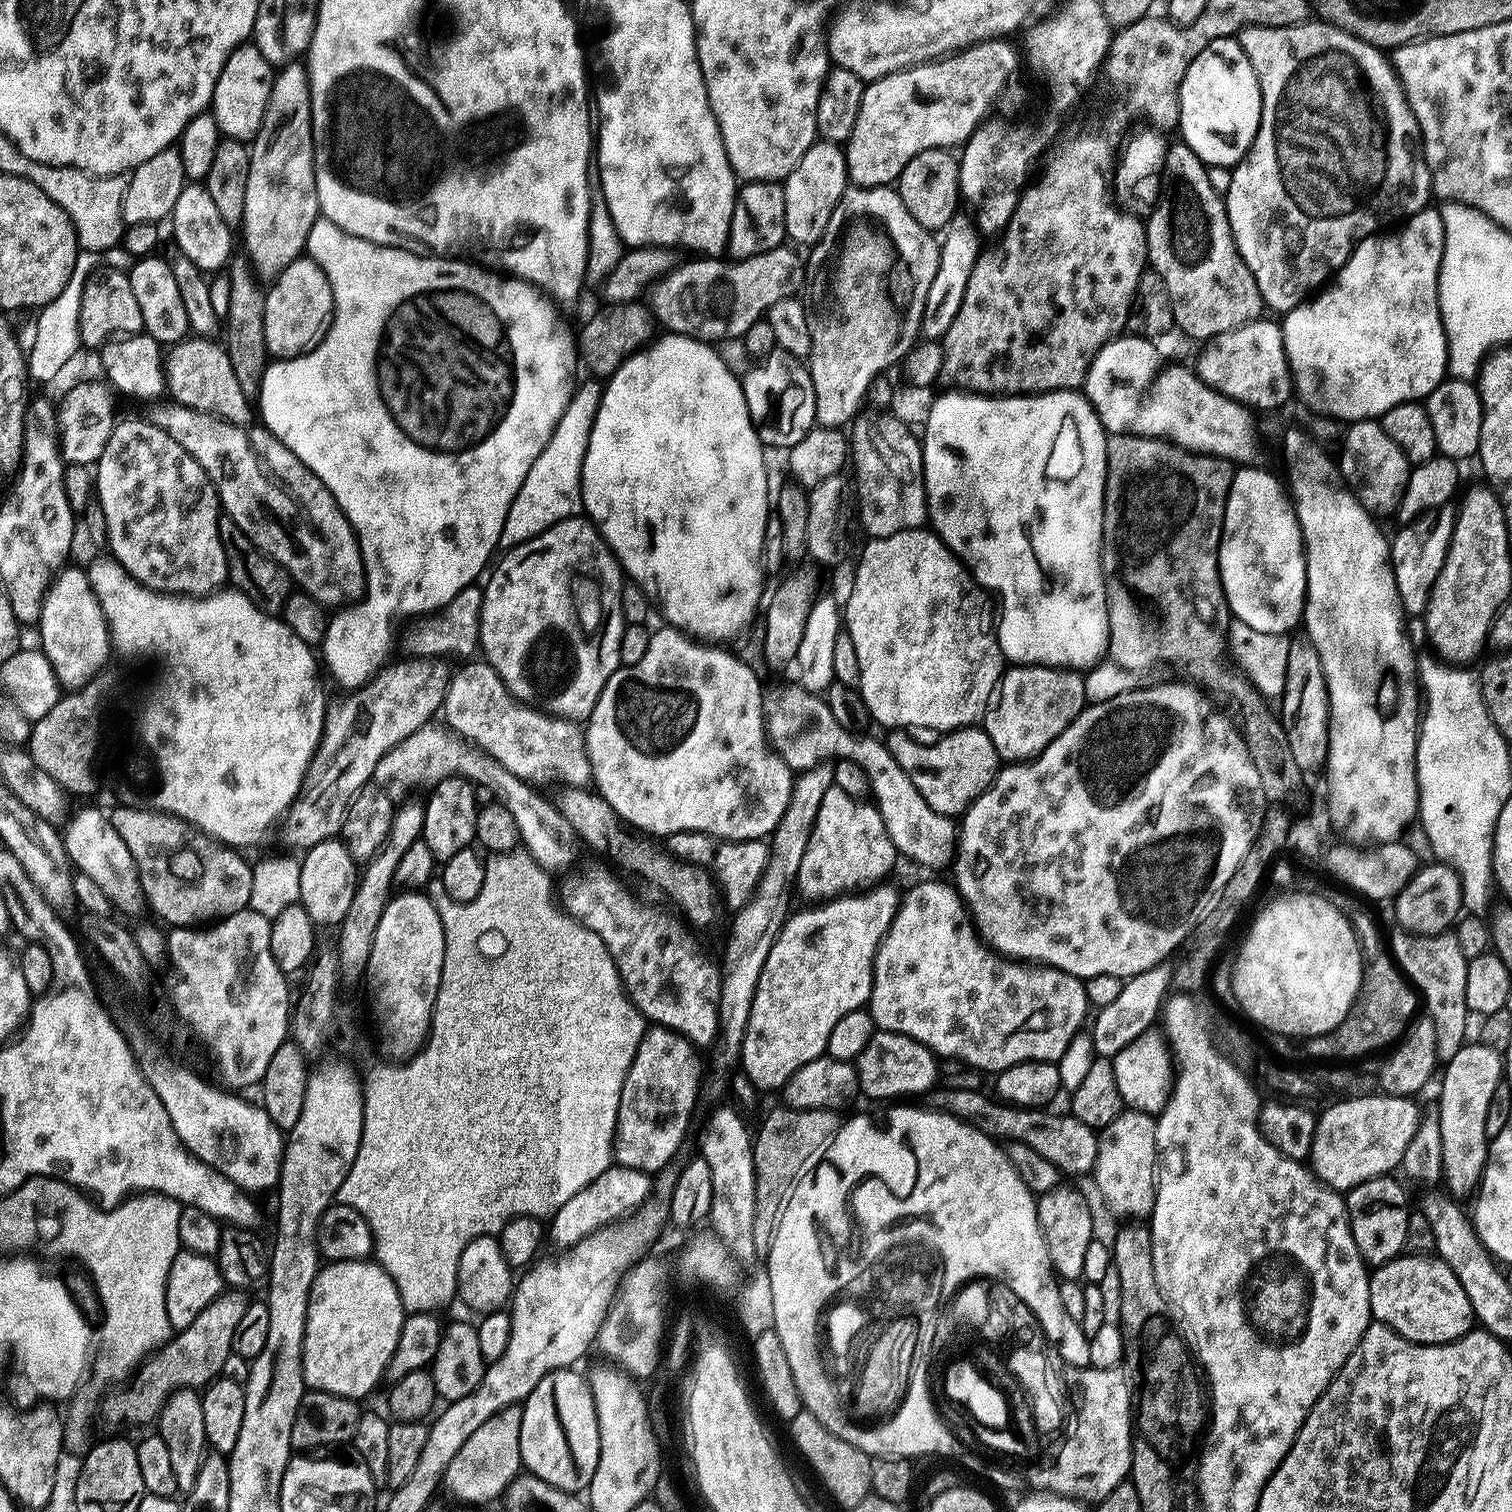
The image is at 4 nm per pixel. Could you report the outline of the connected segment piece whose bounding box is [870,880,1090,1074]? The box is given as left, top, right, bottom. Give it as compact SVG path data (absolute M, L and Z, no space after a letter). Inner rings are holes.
M924 880L921 884L914 885L908 893L906 891L903 893L900 909L896 912L896 917L892 920L892 925L888 928L888 933L884 936L880 949L876 951L876 969L872 972L870 1011L873 1025L881 1032L897 1032L903 1036L909 1036L918 1043L931 1048L937 1057L953 1056L954 1059L965 1060L966 1063L973 1064L976 1068L985 1068L986 1071L992 1072L991 1074L999 1074L1005 1068L1021 1064L1027 1060L1059 1062L1062 1054L1067 1050L1068 1044L1071 1043L1073 1035L1083 1029L1080 1027L1083 1026L1088 1012L1090 1013L1090 1005L1086 998L1084 980L1081 977L1066 974L1059 968L1029 966L1027 963L1013 962L1011 959L1003 958L998 954L993 955L978 937L973 921L970 919L969 911L955 887L951 883L943 884L940 880Z

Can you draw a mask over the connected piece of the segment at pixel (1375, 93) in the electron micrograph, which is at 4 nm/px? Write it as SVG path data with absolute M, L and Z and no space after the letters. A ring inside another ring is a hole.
M1323 22L1312 23L1295 24L1289 28L1245 26L1238 33L1240 49L1248 55L1250 66L1254 66L1254 74L1258 78L1260 125L1248 155L1232 168L1230 190L1226 194L1228 221L1232 227L1232 237L1236 239L1236 249L1240 251L1240 256L1246 262L1250 274L1254 274L1258 282L1260 297L1264 299L1269 309L1273 308L1274 311L1280 312L1279 314L1287 314L1290 309L1305 303L1309 294L1315 293L1329 277L1340 271L1358 246L1358 242L1362 242L1367 236L1377 235L1381 230L1397 222L1407 220L1409 216L1418 214L1422 209L1429 207L1432 196L1432 176L1428 172L1428 163L1424 160L1420 127L1410 110L1393 61L1389 57L1387 60L1384 57L1387 55L1381 49L1362 42L1341 28Z

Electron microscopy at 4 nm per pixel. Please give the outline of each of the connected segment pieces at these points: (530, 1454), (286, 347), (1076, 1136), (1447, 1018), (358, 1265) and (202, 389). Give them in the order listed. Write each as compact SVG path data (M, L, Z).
M559 1368L550 1374L546 1374L542 1378L542 1382L538 1382L538 1386L534 1386L532 1393L522 1401L522 1407L520 1444L523 1467L525 1469L529 1468L529 1470L533 1472L533 1477L535 1477L536 1480L545 1480L550 1486L561 1488L564 1492L576 1494L581 1490L587 1489L588 1485L592 1483L592 1479L596 1473L596 1467L600 1461L600 1427L598 1426L598 1418L596 1417L596 1397L590 1384L588 1388L587 1382L576 1373L576 1370L573 1370L572 1368Z
M301 258L290 262L280 271L280 275L271 281L272 289L267 289L264 310L265 346L267 355L272 358L291 358L302 356L316 347L328 333L334 315L334 294L330 282L323 270L311 258Z
M952 1088L949 1092L939 1092L935 1093L935 1107L939 1111L957 1120L978 1122L980 1131L997 1141L1030 1146L1034 1154L1042 1154L1042 1158L1046 1158L1046 1162L1053 1164L1065 1177L1080 1176L1083 1172L1091 1173L1095 1169L1100 1146L1097 1129L1078 1122L1076 1116L1059 1116L1056 1112L1048 1112L1052 1110L1018 1108L991 1095L983 1096L972 1088Z
M1396 930L1390 940L1390 951L1405 977L1418 989L1427 1015L1436 1027L1438 1042L1437 1057L1447 1062L1464 1047L1468 1032L1468 1003L1466 1002L1466 970L1468 959L1458 946L1458 938L1451 931L1440 932L1437 936L1418 936L1403 930Z
M337 1260L328 1262L317 1272L312 1289L308 1295L308 1311L304 1317L304 1334L302 1343L304 1346L304 1382L309 1389L318 1392L333 1392L339 1396L351 1396L353 1398L361 1398L367 1392L372 1392L376 1388L376 1383L380 1379L385 1379L388 1371L388 1364L391 1362L392 1355L398 1346L399 1335L402 1334L404 1319L406 1313L404 1304L400 1300L398 1290L394 1286L394 1282L390 1278L390 1274L380 1267L379 1263L369 1262L368 1260Z
M212 338L192 339L181 341L166 356L166 384L170 396L172 392L172 400L186 408L216 416L219 420L228 420L231 424L251 425L254 408L248 405L251 404L249 397L244 395L242 386L238 386L238 378L234 378L227 351L210 340Z

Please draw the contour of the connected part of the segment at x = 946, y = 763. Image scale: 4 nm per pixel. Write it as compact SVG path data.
M980 726L958 728L955 732L941 735L937 744L919 744L911 740L908 737L911 735L904 730L892 730L887 735L886 743L894 762L902 766L928 805L938 814L949 818L959 817L968 811L968 807L996 779L1002 764L1000 755L994 750L994 742L990 742L987 732Z

